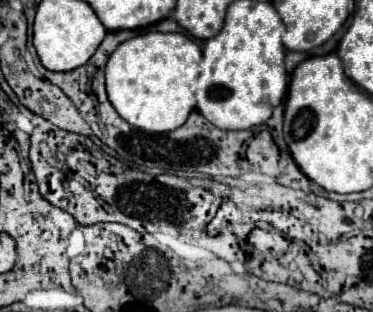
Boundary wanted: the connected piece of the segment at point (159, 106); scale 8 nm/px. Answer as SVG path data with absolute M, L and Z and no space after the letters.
M144 33L124 41L108 59L105 85L108 99L118 115L132 127L148 133L166 133L178 129L196 107L194 91L200 89L202 49L184 33Z

